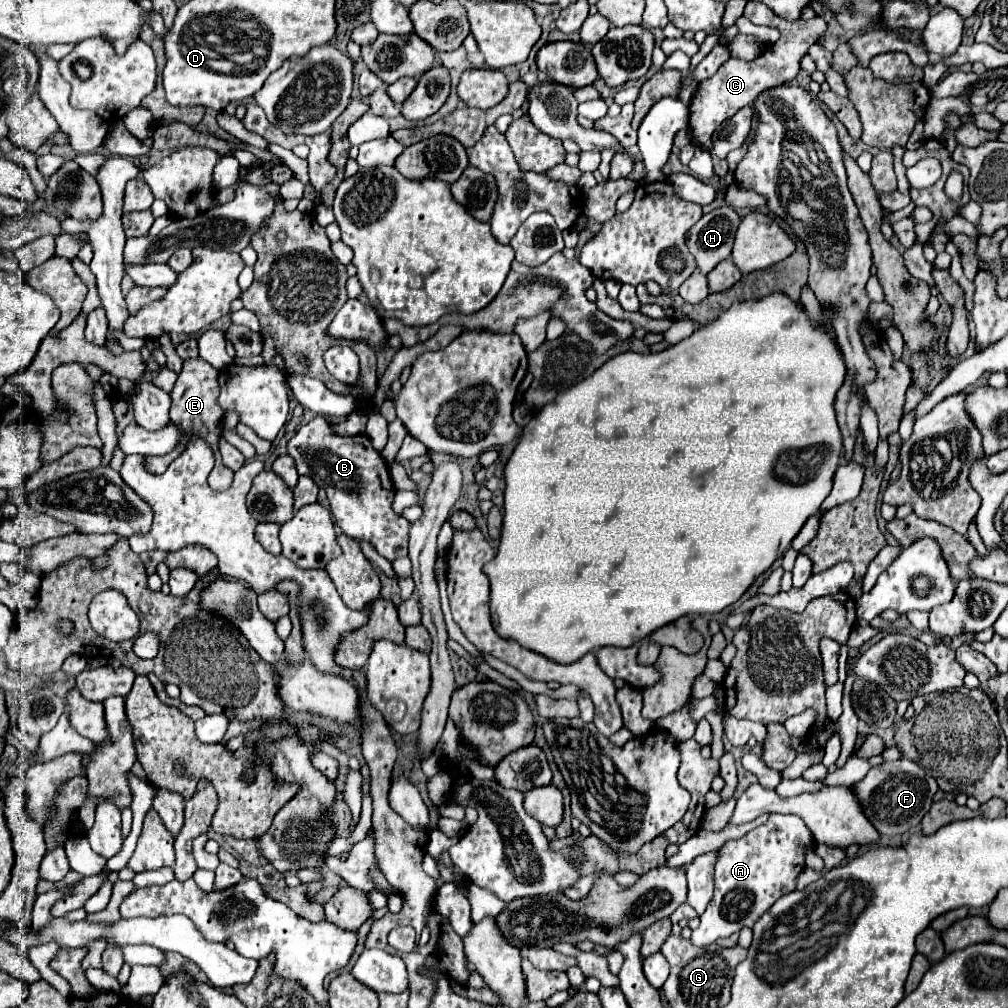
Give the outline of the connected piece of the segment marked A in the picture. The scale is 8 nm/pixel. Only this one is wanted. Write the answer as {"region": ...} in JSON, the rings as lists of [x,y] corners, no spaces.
{"region":[[[771,814],[763,826],[747,832],[739,840],[725,842],[717,852],[713,898],[701,914],[699,928],[691,934],[691,942],[695,946],[707,946],[717,938],[739,932],[743,926],[753,928],[757,918],[761,918],[775,900],[795,890],[797,876],[805,868],[805,850],[811,850],[811,846],[813,836],[809,828],[793,814]]]}

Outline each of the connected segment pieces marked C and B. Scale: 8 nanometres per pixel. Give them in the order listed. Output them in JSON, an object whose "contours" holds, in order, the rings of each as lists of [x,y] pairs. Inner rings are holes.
{"contours":[[[[747,2],[747,6],[744,8],[743,16],[747,17],[753,24],[757,26],[770,26],[771,28],[777,28],[781,33],[779,42],[765,48],[765,52],[759,54],[759,58],[755,58],[753,62],[745,62],[745,60],[735,60],[735,58],[729,58],[719,70],[715,76],[703,80],[691,100],[691,114],[689,114],[689,128],[691,128],[691,134],[693,138],[699,142],[701,148],[705,150],[711,150],[713,148],[713,142],[711,142],[711,136],[715,132],[715,128],[729,120],[737,110],[741,110],[743,106],[751,106],[755,96],[761,94],[763,90],[769,90],[769,88],[775,88],[779,84],[785,84],[789,80],[793,80],[797,76],[797,72],[801,70],[799,68],[799,60],[803,58],[803,54],[807,54],[807,48],[813,46],[819,38],[823,38],[825,30],[827,30],[827,24],[821,16],[813,18],[813,20],[783,20],[779,16],[775,16],[765,4],[761,2]]],[[[317,416],[301,426],[291,438],[289,454],[293,456],[299,474],[309,476],[317,486],[325,488],[331,514],[343,534],[371,542],[371,546],[387,560],[407,554],[411,522],[393,512],[391,502],[395,488],[391,486],[389,466],[381,454],[373,450],[371,440],[365,434],[339,436],[323,416]]]]}

